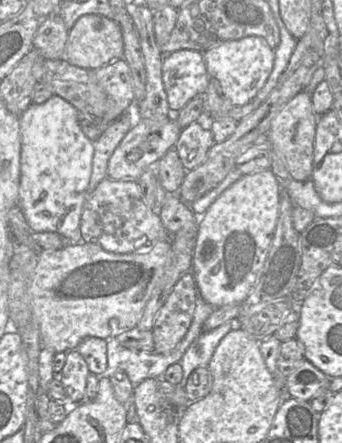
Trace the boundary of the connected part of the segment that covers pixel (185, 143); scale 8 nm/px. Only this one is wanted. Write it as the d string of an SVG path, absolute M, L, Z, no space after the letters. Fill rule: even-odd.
M197 121L182 129L174 146L187 171L198 167L215 144L210 128L202 127Z

